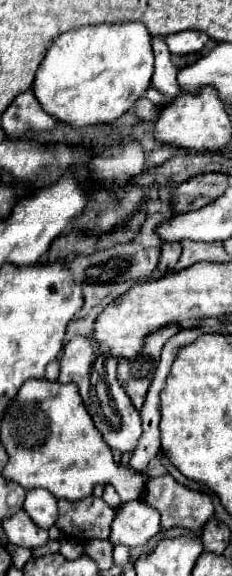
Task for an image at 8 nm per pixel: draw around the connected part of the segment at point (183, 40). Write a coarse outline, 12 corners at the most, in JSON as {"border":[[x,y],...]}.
{"border":[[197,30],[165,38],[173,54],[199,52],[207,34]]}

